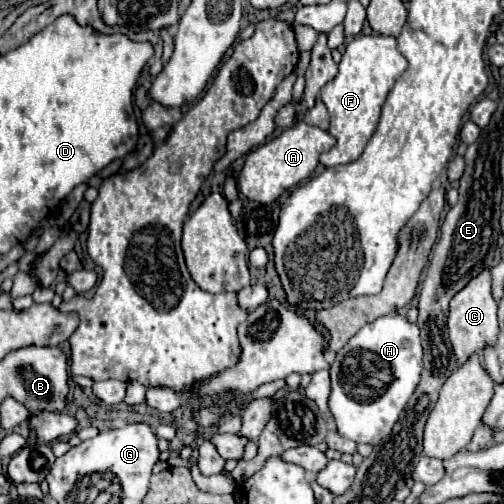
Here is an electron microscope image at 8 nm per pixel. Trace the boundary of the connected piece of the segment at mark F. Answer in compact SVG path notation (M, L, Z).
M356 36L346 46L338 64L338 74L320 92L330 112L328 132L338 140L332 150L320 156L320 164L324 164L326 168L334 168L360 158L378 126L380 108L386 102L388 92L406 68L408 60L398 52L396 38L392 36Z

